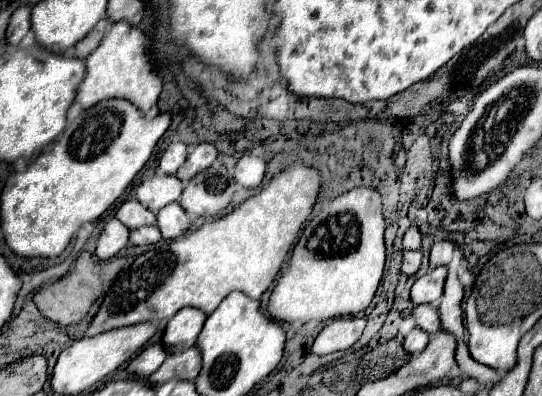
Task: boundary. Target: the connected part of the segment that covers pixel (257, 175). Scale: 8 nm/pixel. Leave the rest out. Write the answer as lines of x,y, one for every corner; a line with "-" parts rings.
242,156
236,164
234,180
244,188
258,188
264,180
266,162
258,156

